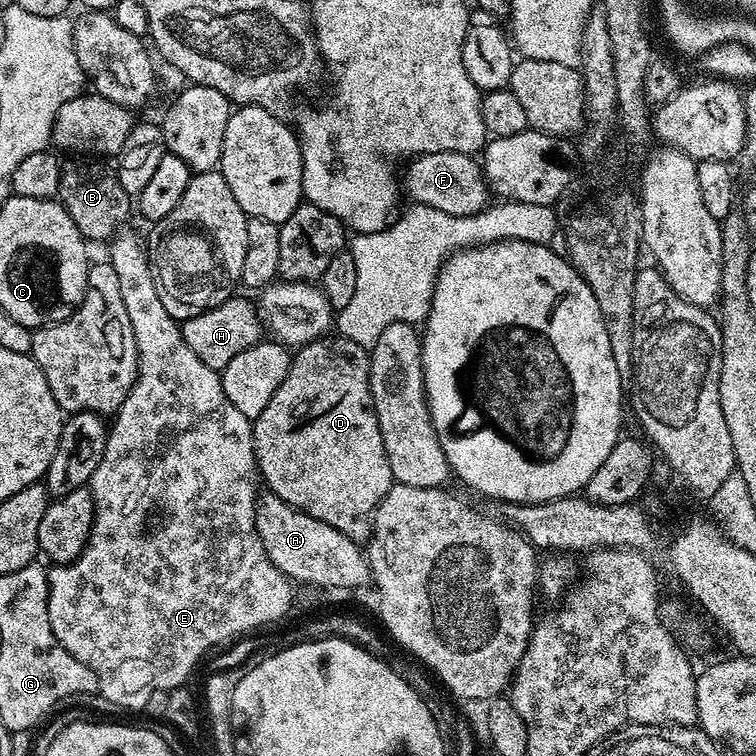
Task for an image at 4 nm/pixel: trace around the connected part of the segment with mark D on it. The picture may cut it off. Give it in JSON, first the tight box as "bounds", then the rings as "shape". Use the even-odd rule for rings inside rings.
{"bounds":[252,335,394,542],"shape":[[[332,335],[327,338],[311,340],[309,344],[303,345],[297,351],[300,353],[295,353],[292,356],[292,365],[288,368],[282,386],[278,386],[278,390],[274,390],[274,398],[270,398],[266,410],[262,410],[262,414],[258,414],[258,418],[252,421],[252,441],[256,451],[256,467],[263,483],[264,480],[268,483],[266,484],[267,491],[272,492],[282,502],[286,502],[290,507],[310,515],[311,518],[326,522],[326,525],[341,531],[342,534],[346,534],[347,538],[364,542],[372,535],[372,516],[380,504],[380,499],[392,489],[394,481],[390,470],[390,462],[386,458],[386,446],[382,446],[382,430],[378,426],[376,412],[372,409],[372,395],[368,387],[365,386],[365,373],[361,369],[360,372],[356,369],[356,364],[367,365],[370,355],[369,349],[358,346],[358,342],[350,342],[342,335]]]}

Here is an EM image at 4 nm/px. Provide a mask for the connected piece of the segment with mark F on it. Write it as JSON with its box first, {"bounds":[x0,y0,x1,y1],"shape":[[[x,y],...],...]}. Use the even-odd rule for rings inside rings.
{"bounds":[402,152,490,216],"shape":[[[431,152],[409,159],[407,164],[408,169],[402,172],[402,188],[411,203],[434,206],[434,210],[459,216],[473,216],[489,207],[490,185],[481,161],[475,155],[467,152]]]}

